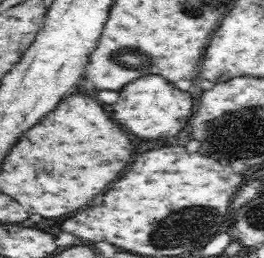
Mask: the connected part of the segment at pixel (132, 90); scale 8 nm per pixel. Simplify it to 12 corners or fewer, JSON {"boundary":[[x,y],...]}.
{"boundary":[[151,74],[123,86],[119,124],[141,138],[177,136],[189,92]]}

